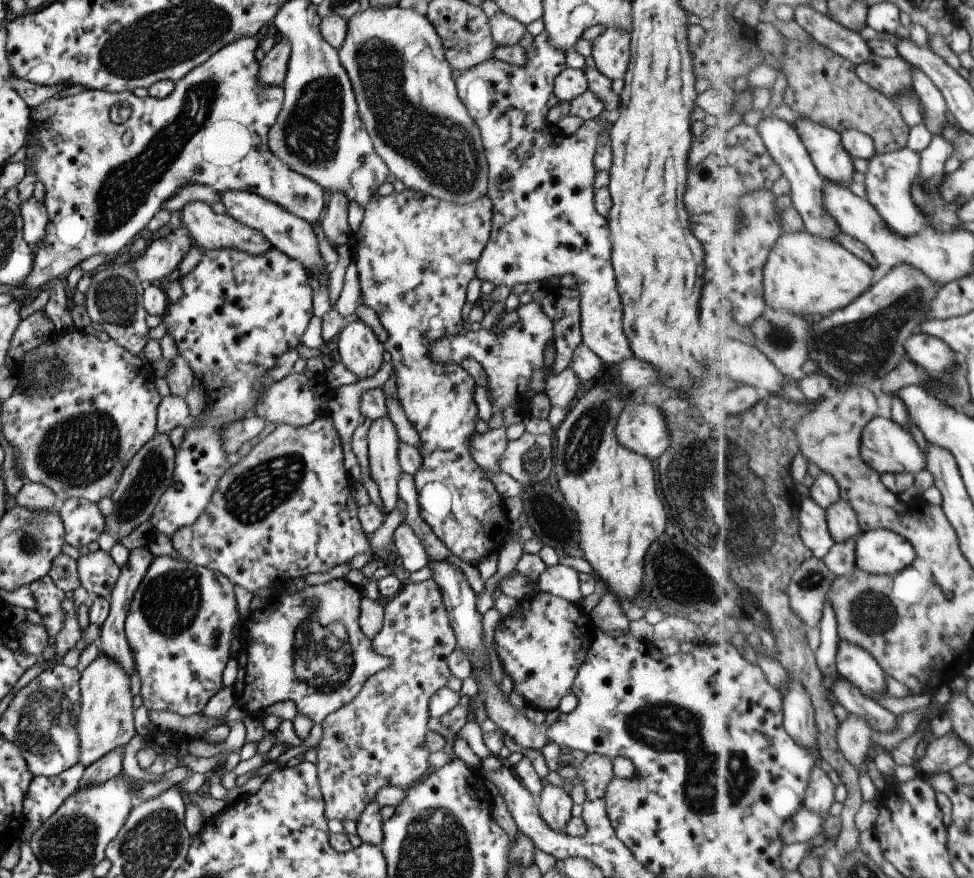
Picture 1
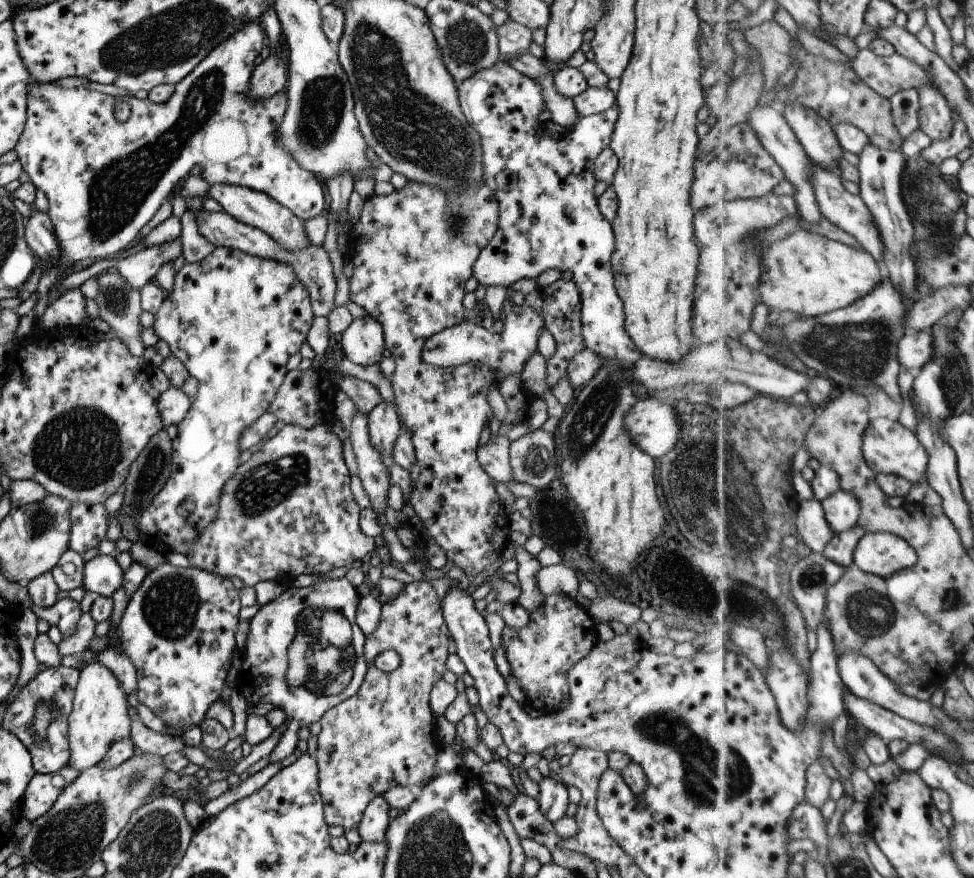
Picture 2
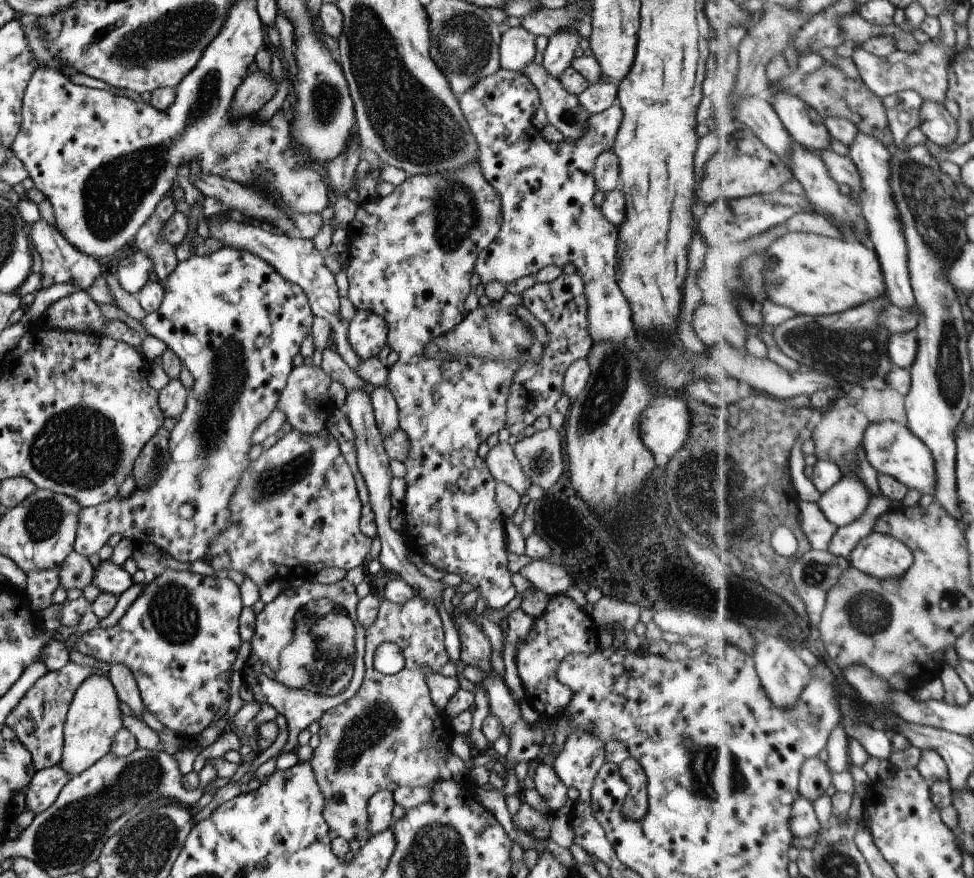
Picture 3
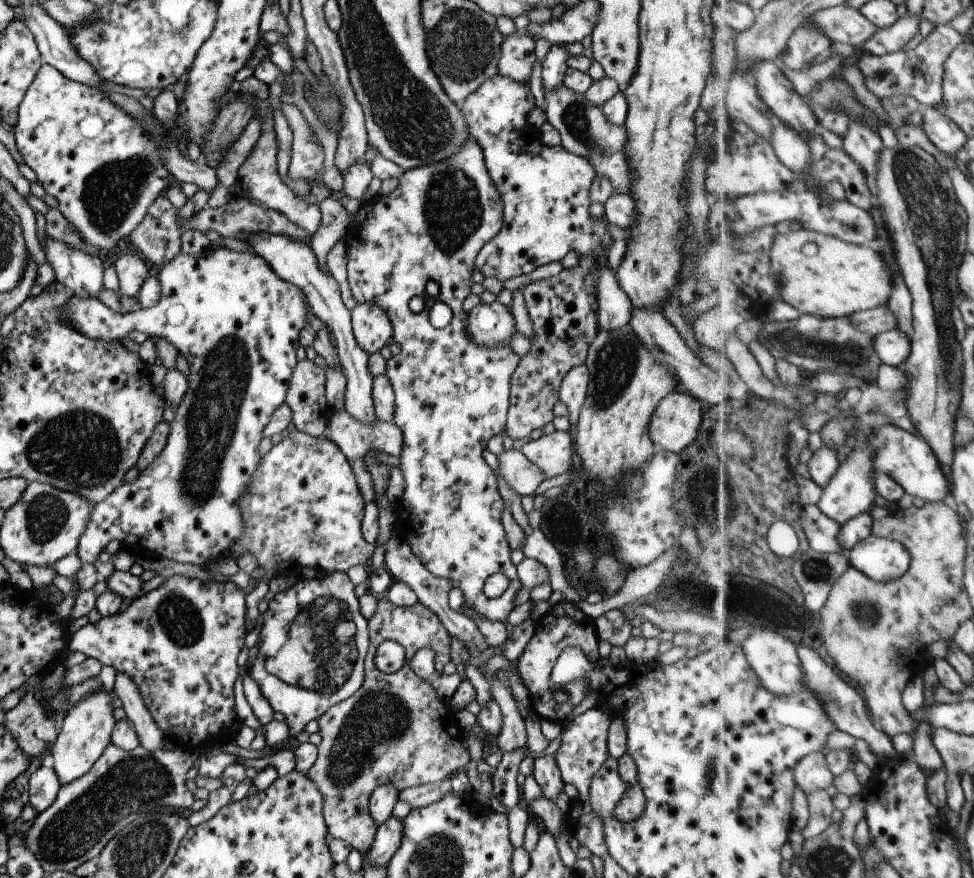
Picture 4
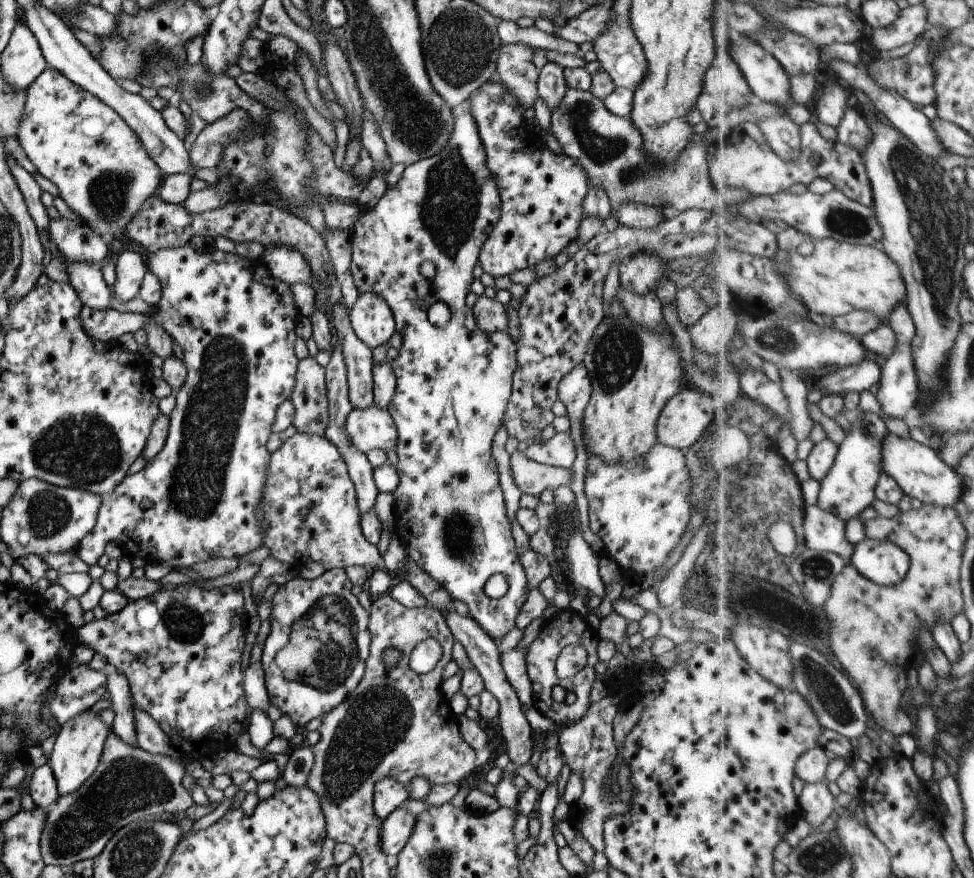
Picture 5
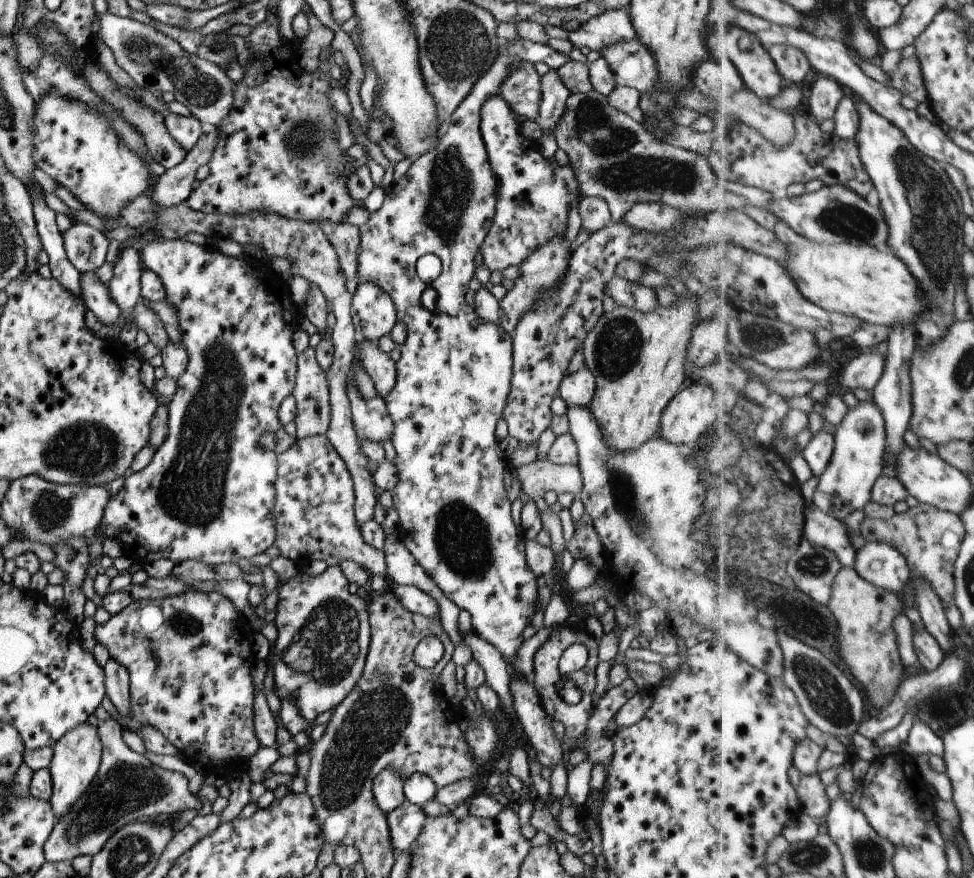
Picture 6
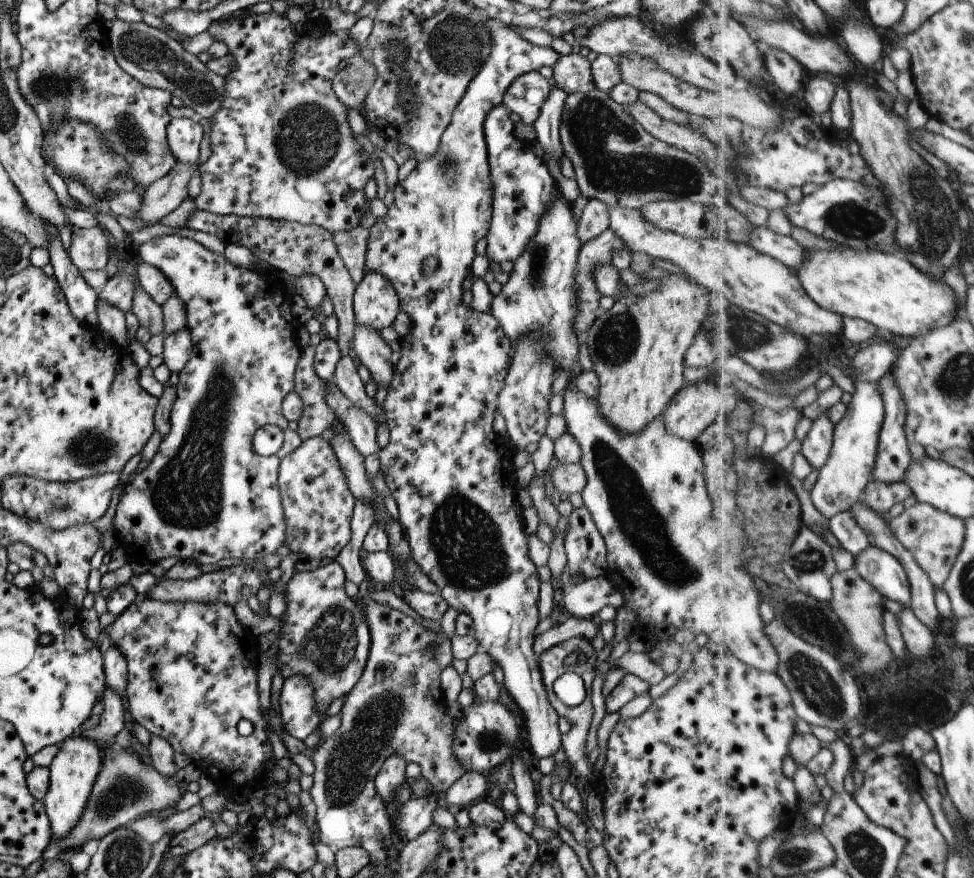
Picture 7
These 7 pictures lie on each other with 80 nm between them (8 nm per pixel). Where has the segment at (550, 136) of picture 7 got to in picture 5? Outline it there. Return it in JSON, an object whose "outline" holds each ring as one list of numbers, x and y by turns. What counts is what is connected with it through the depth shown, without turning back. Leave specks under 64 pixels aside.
{"outline":[[545,62,545,65,539,70,537,80,537,95,545,103,549,112,561,104,563,96,565,96,566,84,564,82,562,68,553,64,553,62]]}

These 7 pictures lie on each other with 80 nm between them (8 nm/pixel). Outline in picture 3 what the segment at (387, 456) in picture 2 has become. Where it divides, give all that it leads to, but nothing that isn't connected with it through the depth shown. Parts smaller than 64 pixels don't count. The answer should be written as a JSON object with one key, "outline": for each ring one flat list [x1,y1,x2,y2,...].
{"outline":[[386,386,374,387,369,397,374,423,383,442,398,429,398,408]]}

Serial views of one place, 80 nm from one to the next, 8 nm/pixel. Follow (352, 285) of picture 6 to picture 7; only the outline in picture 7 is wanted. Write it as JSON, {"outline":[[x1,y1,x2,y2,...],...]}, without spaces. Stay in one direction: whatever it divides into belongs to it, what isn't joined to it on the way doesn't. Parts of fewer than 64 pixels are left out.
{"outline":[[357,224,349,230,335,231,331,234,335,249,345,265,350,279,357,284,366,272,363,261,368,229]]}

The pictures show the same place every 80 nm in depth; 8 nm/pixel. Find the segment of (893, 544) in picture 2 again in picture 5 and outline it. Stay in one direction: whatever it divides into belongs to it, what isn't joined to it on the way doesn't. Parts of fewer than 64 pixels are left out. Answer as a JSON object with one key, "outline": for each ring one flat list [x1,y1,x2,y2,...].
{"outline":[[866,538,855,545,855,554,849,561,862,576,881,586,897,586,908,576,909,554,897,544]]}

